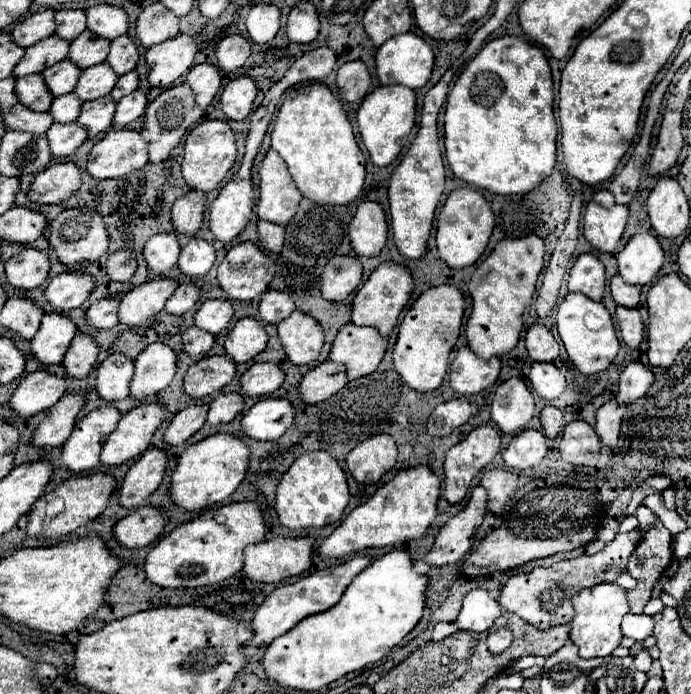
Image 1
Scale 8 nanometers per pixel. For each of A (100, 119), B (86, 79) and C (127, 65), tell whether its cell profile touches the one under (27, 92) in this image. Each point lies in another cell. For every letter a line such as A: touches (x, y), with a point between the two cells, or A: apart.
A: apart
B: apart
C: apart

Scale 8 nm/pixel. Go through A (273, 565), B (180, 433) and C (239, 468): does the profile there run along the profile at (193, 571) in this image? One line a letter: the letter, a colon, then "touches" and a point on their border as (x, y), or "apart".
A: touches (245, 548)
B: apart
C: touches (209, 508)

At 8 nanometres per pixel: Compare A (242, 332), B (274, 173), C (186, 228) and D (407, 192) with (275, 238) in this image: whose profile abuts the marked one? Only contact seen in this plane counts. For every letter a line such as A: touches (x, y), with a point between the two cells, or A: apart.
A: apart
B: touches (272, 223)
C: apart
D: apart

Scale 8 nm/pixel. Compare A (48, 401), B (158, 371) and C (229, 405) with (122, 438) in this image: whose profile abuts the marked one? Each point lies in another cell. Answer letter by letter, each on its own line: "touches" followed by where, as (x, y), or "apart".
A: apart
B: touches (146, 400)
C: apart

